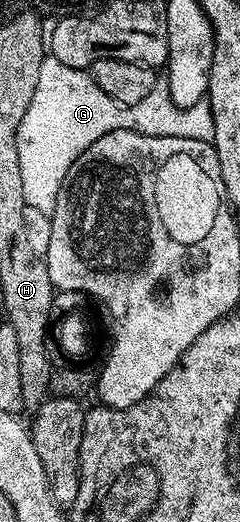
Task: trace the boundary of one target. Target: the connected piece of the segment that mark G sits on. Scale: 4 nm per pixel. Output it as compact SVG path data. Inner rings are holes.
M46 54L40 66L36 92L18 128L20 173L26 207L47 214L53 212L56 194L60 194L64 174L68 174L72 162L76 162L76 158L80 158L80 154L96 142L96 138L104 138L104 134L121 128L149 136L213 141L214 115L206 100L187 108L176 106L170 101L170 91L162 82L141 102L118 104L111 96L104 94L100 86L96 86L89 71L64 66L64 62Z

